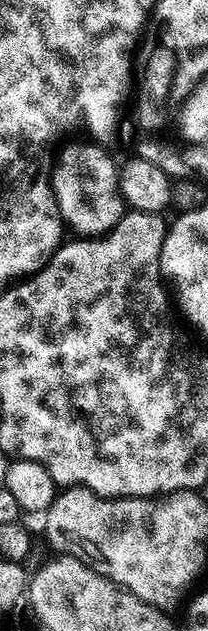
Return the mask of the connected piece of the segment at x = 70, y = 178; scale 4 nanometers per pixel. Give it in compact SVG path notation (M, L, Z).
M94 141L75 142L63 150L55 175L50 175L51 191L59 205L59 217L76 230L79 236L102 236L123 217L125 203L119 192L117 162L106 154L102 145Z

